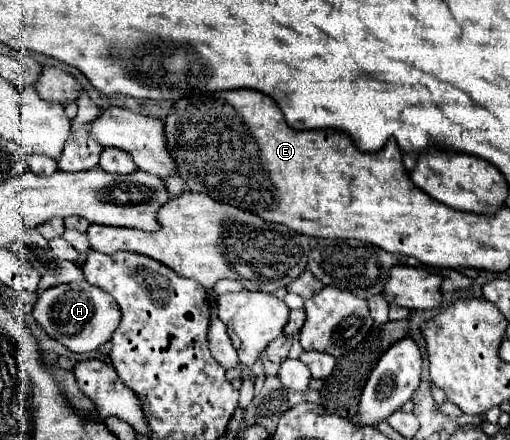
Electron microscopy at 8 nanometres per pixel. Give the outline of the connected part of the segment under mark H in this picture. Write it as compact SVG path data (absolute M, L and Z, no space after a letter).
M87 281L69 283L65 287L53 287L45 291L33 307L33 317L45 329L45 333L75 353L95 351L97 347L107 343L113 331L117 329L117 323L121 321L119 313L121 311L117 303L113 303L113 297L89 285Z

